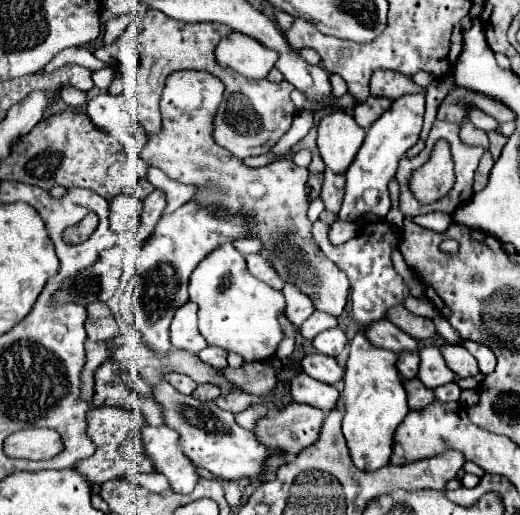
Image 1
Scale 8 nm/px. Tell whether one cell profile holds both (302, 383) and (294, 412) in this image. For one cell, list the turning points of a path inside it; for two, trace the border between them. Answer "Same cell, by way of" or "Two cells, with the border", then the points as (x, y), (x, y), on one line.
Two cells, with the border (293, 401), (296, 401), (297, 403), (312, 405), (313, 407), (318, 407), (319, 409), (322, 409), (326, 414)

